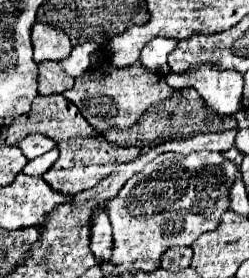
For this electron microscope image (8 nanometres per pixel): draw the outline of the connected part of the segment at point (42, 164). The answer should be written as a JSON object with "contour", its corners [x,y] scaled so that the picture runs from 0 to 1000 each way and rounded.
{"contour":[[[221,529],[221,536],[205,536],[197,550],[181,550],[181,558],[149,565],[149,572],[124,572],[124,579],[100,594],[92,622],[100,622],[100,629],[124,629],[124,637],[165,637],[181,615],[205,608],[205,594],[229,579],[229,565],[237,565],[237,536]]]}

